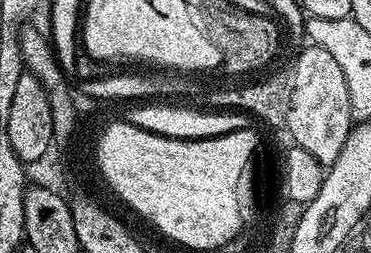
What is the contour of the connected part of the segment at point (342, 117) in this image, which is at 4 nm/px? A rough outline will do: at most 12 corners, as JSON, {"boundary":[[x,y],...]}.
{"boundary":[[314,44],[295,58],[284,127],[323,166],[355,121],[343,70]]}

